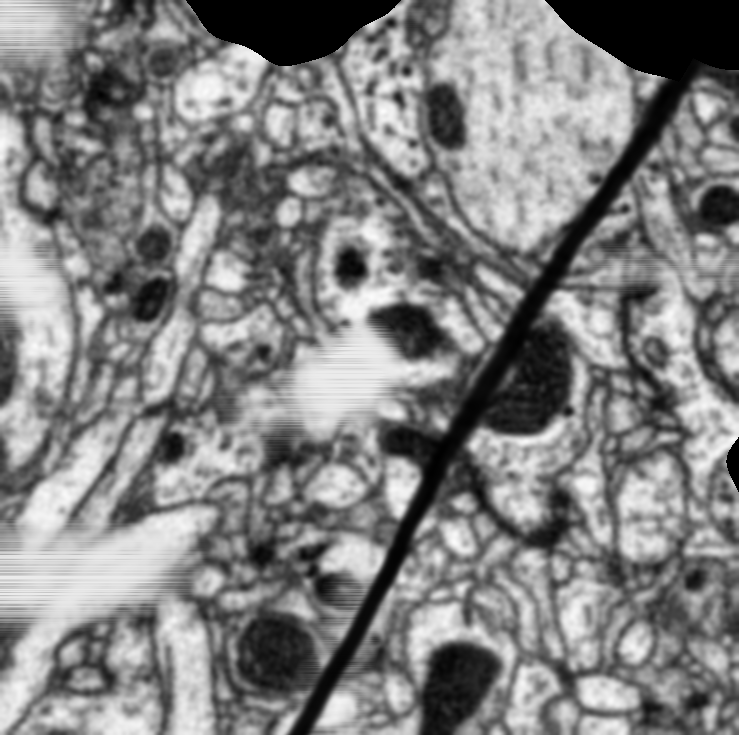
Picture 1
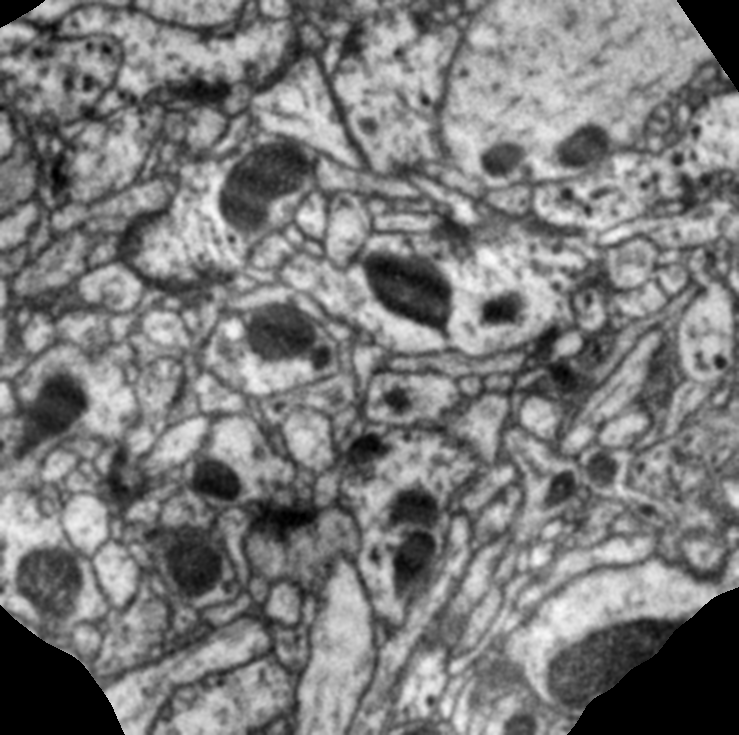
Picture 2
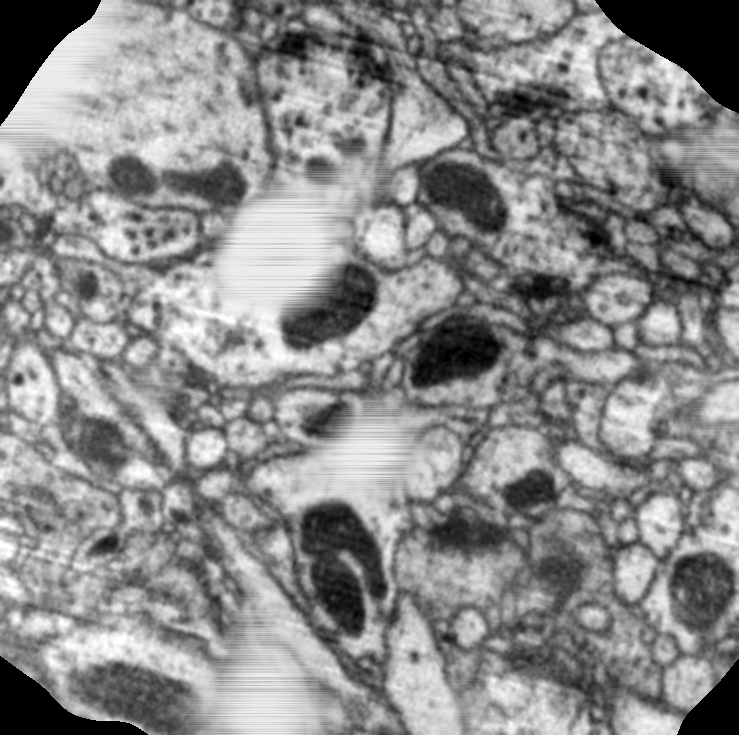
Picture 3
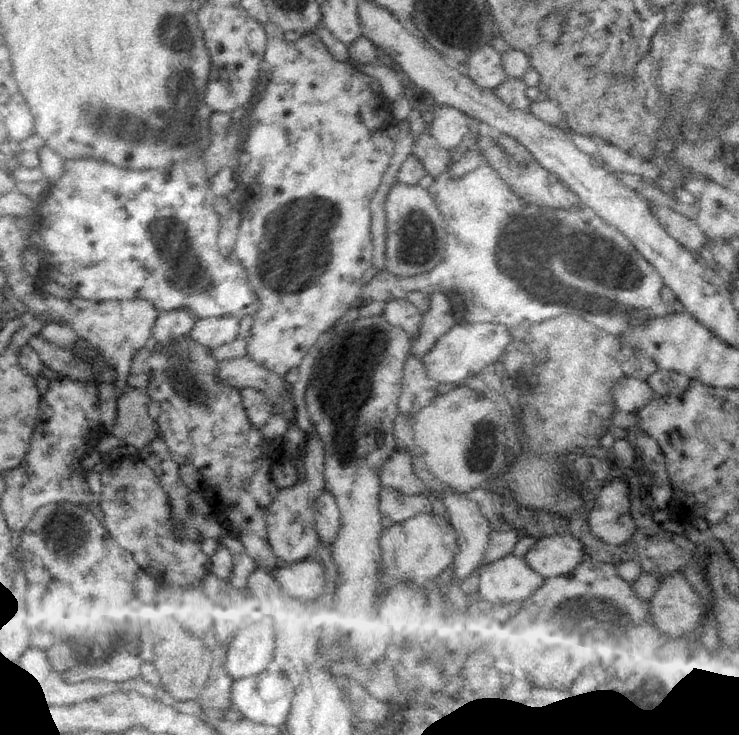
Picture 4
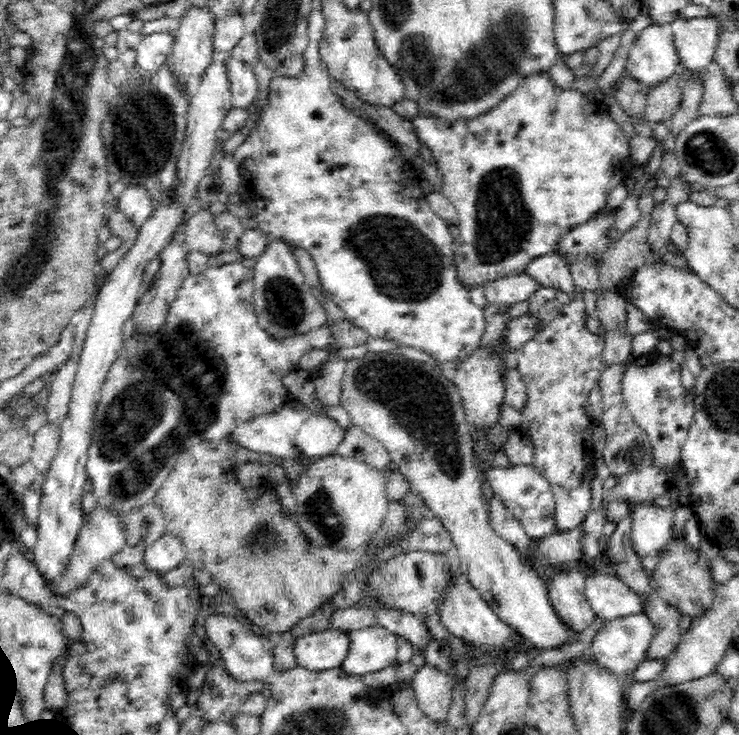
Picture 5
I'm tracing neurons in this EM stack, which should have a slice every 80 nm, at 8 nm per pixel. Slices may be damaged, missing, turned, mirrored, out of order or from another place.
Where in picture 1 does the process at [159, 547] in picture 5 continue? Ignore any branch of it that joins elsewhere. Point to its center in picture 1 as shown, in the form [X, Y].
[204, 583]

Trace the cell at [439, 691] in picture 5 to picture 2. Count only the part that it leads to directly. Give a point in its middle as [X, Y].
[60, 461]

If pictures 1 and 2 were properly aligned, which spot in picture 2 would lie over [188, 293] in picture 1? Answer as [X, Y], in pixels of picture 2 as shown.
[543, 461]

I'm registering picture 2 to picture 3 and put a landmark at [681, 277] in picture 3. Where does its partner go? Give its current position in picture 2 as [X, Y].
[50, 275]

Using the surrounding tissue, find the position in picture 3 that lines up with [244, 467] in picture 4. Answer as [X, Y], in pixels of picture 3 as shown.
[555, 254]

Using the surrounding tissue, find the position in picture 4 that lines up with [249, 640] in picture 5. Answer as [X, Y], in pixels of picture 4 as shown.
[607, 511]

